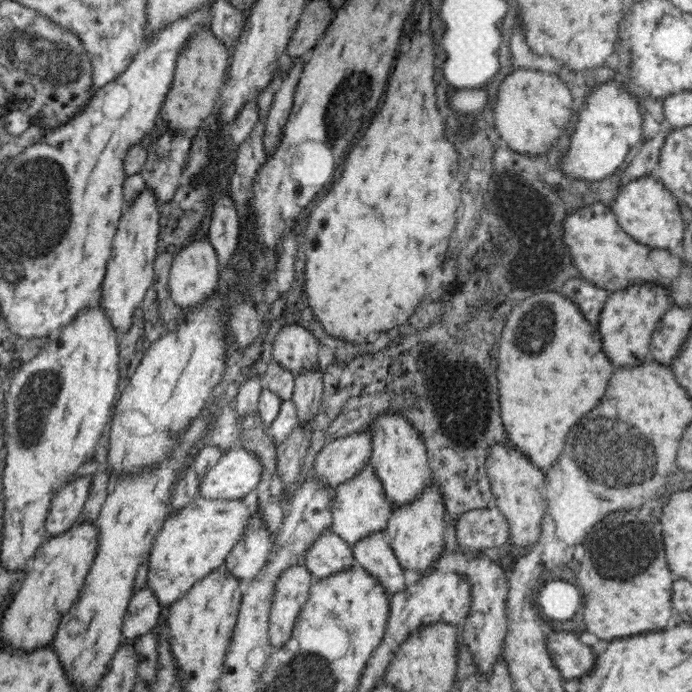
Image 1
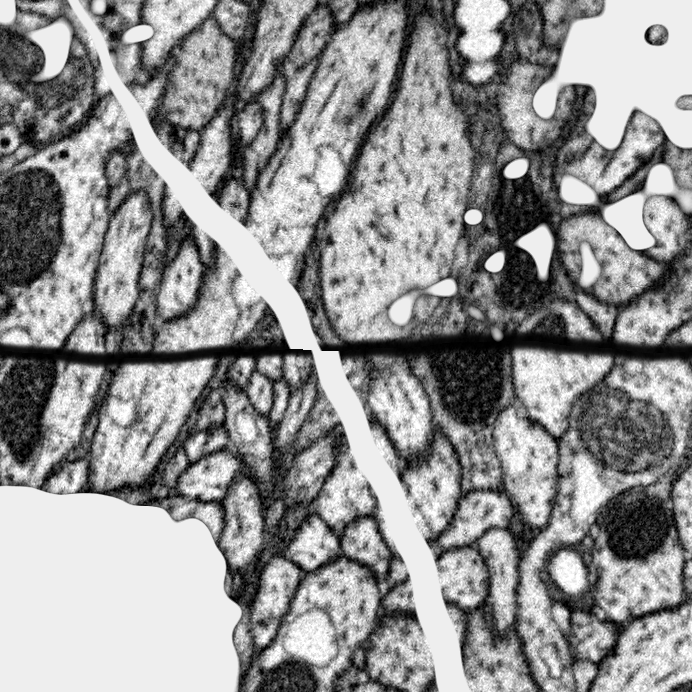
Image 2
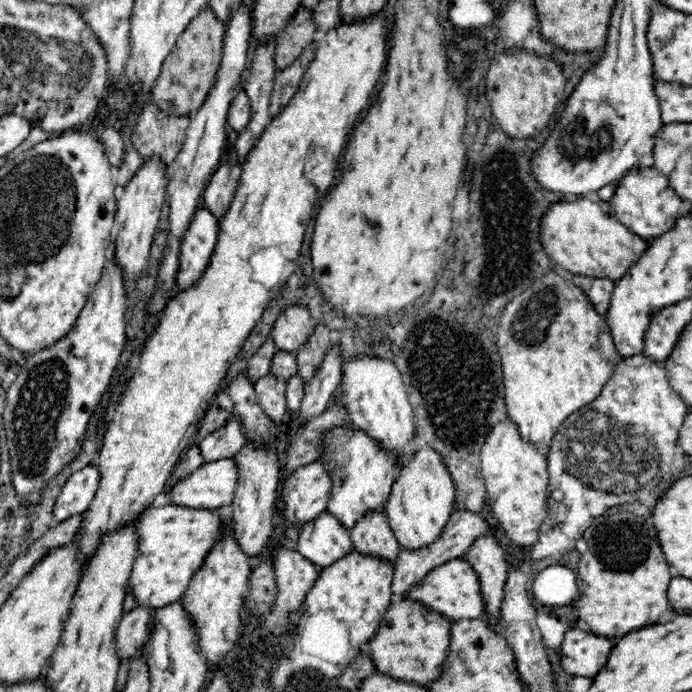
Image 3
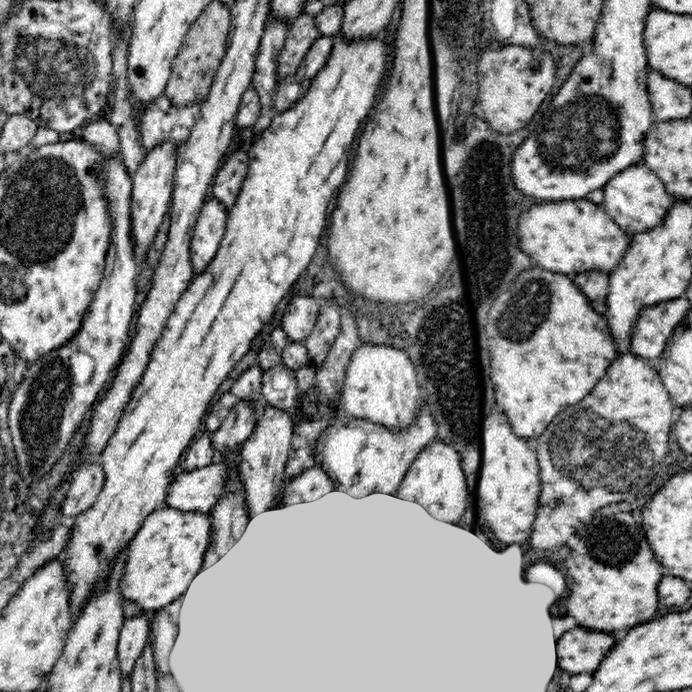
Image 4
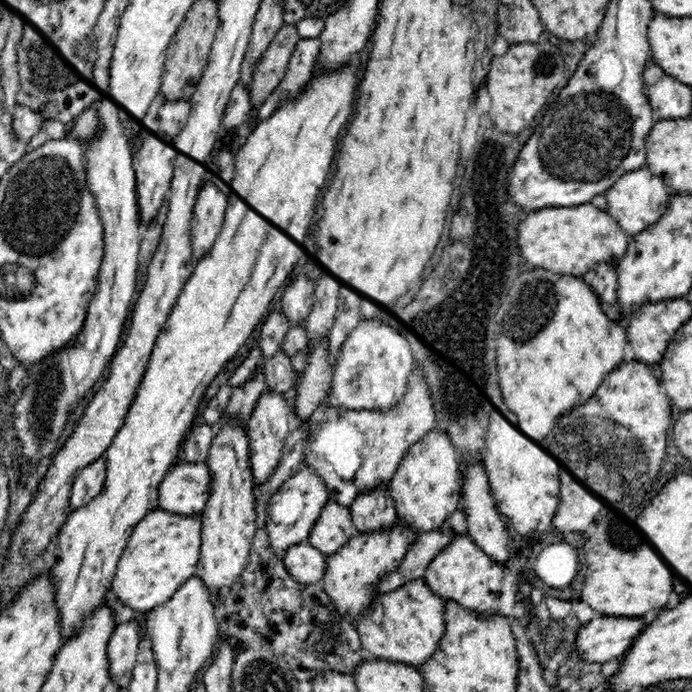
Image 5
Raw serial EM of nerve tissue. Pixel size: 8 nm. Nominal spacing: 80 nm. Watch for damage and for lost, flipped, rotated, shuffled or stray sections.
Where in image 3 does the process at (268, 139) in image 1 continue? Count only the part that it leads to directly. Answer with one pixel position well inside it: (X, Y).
(287, 84)

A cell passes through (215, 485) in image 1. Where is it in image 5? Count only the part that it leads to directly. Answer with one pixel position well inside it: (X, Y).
(184, 490)

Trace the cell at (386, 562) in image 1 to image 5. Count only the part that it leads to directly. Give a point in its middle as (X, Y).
(373, 512)

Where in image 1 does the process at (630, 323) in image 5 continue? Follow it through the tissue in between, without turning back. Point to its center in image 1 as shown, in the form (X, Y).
(667, 342)

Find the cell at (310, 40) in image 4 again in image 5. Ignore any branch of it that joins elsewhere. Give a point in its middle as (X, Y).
(269, 73)

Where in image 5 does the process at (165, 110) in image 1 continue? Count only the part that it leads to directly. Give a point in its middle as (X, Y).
(187, 58)

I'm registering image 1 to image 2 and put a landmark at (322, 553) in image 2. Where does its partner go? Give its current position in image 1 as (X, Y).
(334, 555)

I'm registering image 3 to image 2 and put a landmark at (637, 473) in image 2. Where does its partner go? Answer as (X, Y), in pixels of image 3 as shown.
(623, 493)

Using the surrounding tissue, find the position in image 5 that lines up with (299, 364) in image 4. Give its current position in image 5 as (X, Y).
(296, 357)

